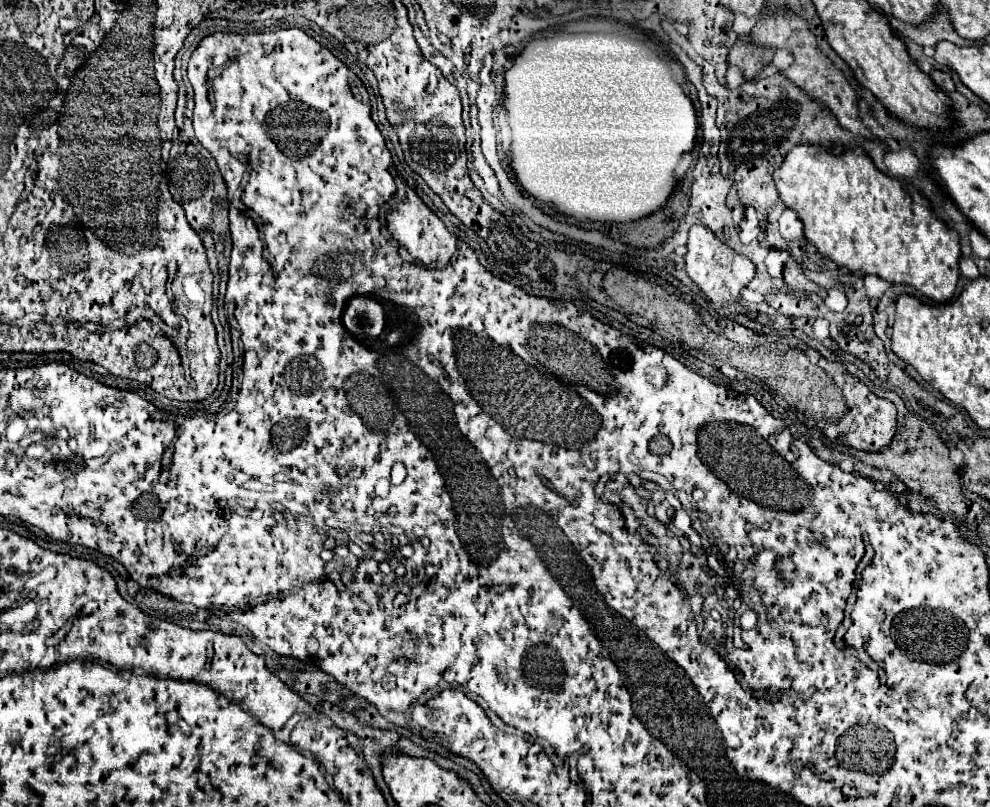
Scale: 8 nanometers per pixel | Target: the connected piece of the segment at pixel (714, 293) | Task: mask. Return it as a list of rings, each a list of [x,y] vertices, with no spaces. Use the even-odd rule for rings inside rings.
[[[700,224],[690,228],[688,252],[686,252],[684,260],[686,260],[688,276],[718,308],[726,308],[732,302],[736,302],[742,288],[748,286],[748,282],[754,278],[754,272],[756,272],[756,266],[748,258],[736,254],[732,248],[728,248],[724,242],[720,242],[712,230],[708,230],[706,226],[700,226]]]

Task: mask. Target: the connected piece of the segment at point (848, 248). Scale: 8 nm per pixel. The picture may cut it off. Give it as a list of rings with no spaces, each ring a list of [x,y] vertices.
[[[796,146],[774,172],[774,182],[786,208],[792,208],[802,220],[804,238],[816,246],[822,258],[858,276],[878,276],[892,284],[912,286],[932,302],[948,302],[954,296],[960,278],[958,234],[932,214],[926,198],[916,190],[906,192],[900,180],[882,174],[862,150],[846,150],[834,156],[828,150],[816,150],[816,146]]]

